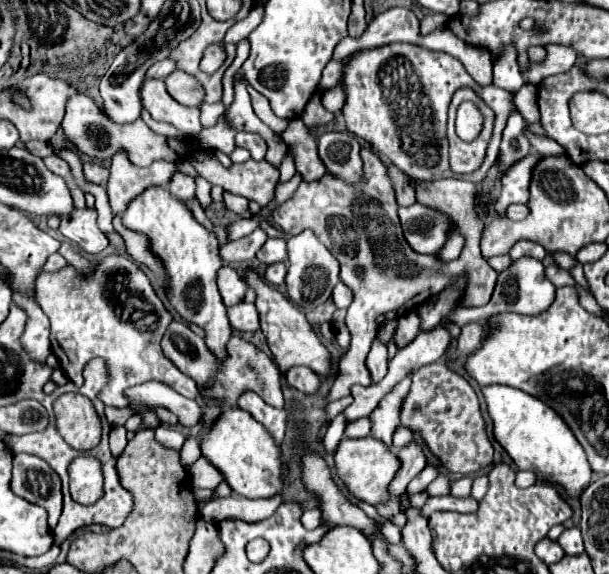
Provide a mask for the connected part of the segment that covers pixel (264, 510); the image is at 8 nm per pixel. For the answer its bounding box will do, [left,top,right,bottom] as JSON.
[201,494,281,523]

